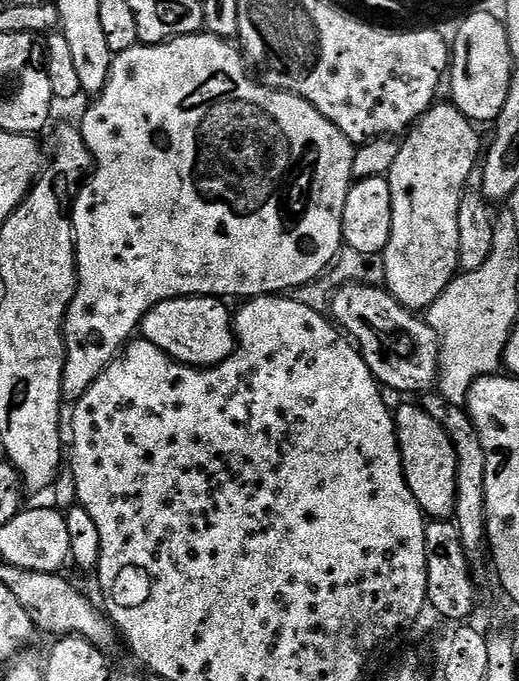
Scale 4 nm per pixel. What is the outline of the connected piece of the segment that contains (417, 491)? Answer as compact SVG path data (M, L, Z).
M419 403L404 404L400 409L395 409L394 421L396 442L410 494L414 494L425 517L449 519L456 511L456 459L446 430L442 430L442 426L438 426L438 422L434 422L434 418L430 418Z

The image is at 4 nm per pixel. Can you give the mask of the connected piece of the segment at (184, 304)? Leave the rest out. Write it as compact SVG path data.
M183 296L177 300L164 300L145 314L139 326L143 339L149 340L158 350L162 350L171 360L187 364L190 368L212 368L221 364L236 348L234 316L223 299L214 296Z

